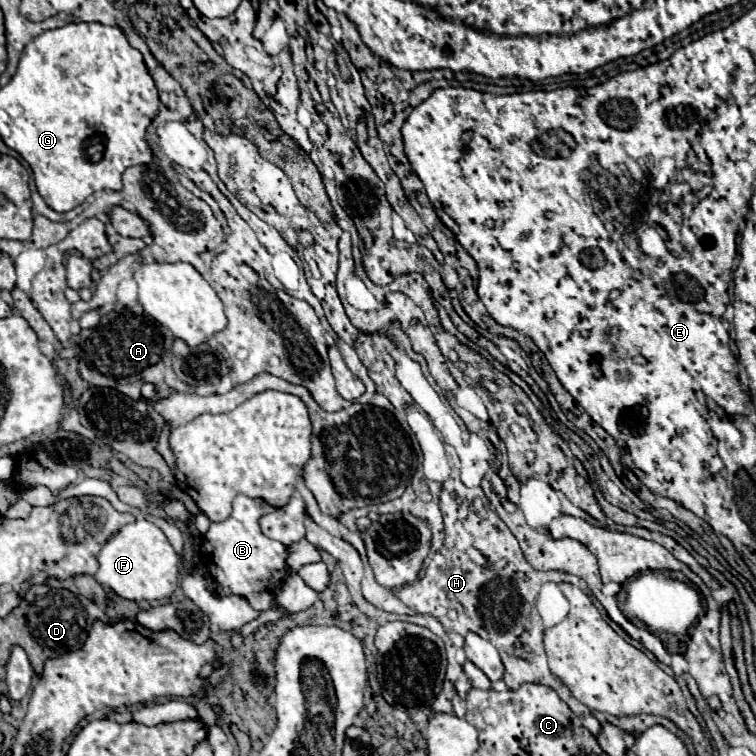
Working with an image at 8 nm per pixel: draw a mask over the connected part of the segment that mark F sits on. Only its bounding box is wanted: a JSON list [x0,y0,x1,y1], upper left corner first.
[94,518,178,602]

